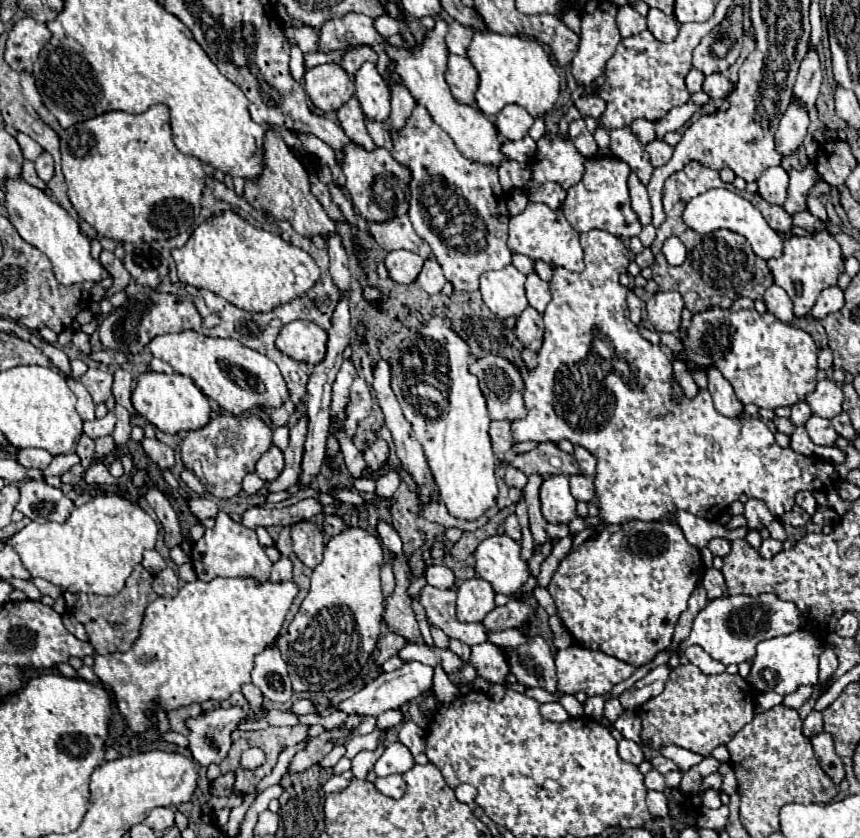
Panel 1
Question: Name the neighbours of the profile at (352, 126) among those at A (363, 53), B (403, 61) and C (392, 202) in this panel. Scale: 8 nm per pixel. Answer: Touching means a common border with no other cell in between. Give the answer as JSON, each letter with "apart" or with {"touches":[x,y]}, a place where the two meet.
{"A":"apart","B":"apart","C":{"touches":[362,145]}}

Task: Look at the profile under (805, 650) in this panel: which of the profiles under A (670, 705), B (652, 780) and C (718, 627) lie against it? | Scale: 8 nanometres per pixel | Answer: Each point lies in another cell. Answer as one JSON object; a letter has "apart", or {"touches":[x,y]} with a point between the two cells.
{"A":{"touches":[749,685]},"B":"apart","C":{"touches":[772,637]}}

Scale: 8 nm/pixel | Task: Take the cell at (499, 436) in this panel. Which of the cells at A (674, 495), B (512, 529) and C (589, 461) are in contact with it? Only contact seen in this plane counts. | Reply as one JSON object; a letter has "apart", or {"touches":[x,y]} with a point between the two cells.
{"A":{"touches":[510,434]},"B":"apart","C":"apart"}

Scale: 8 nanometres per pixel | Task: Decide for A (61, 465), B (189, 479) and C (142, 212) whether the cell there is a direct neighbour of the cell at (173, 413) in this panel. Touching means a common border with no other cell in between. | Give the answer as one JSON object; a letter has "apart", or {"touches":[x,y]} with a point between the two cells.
{"A":"apart","B":"apart","C":"apart"}

